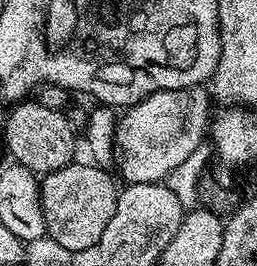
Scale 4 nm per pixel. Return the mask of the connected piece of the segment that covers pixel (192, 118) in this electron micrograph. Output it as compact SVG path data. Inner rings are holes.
M206 86L182 87L181 89L169 89L168 91L158 91L149 97L145 97L140 103L133 103L126 108L118 116L117 126L115 129L115 142L117 144L117 171L123 174L122 182L129 183L161 183L166 180L169 173L173 173L173 169L177 169L177 165L181 165L181 161L185 161L185 157L189 157L189 153L193 153L198 147L204 146L205 136L209 131L209 124L213 118L213 110L211 111L211 103L213 104L213 96Z

